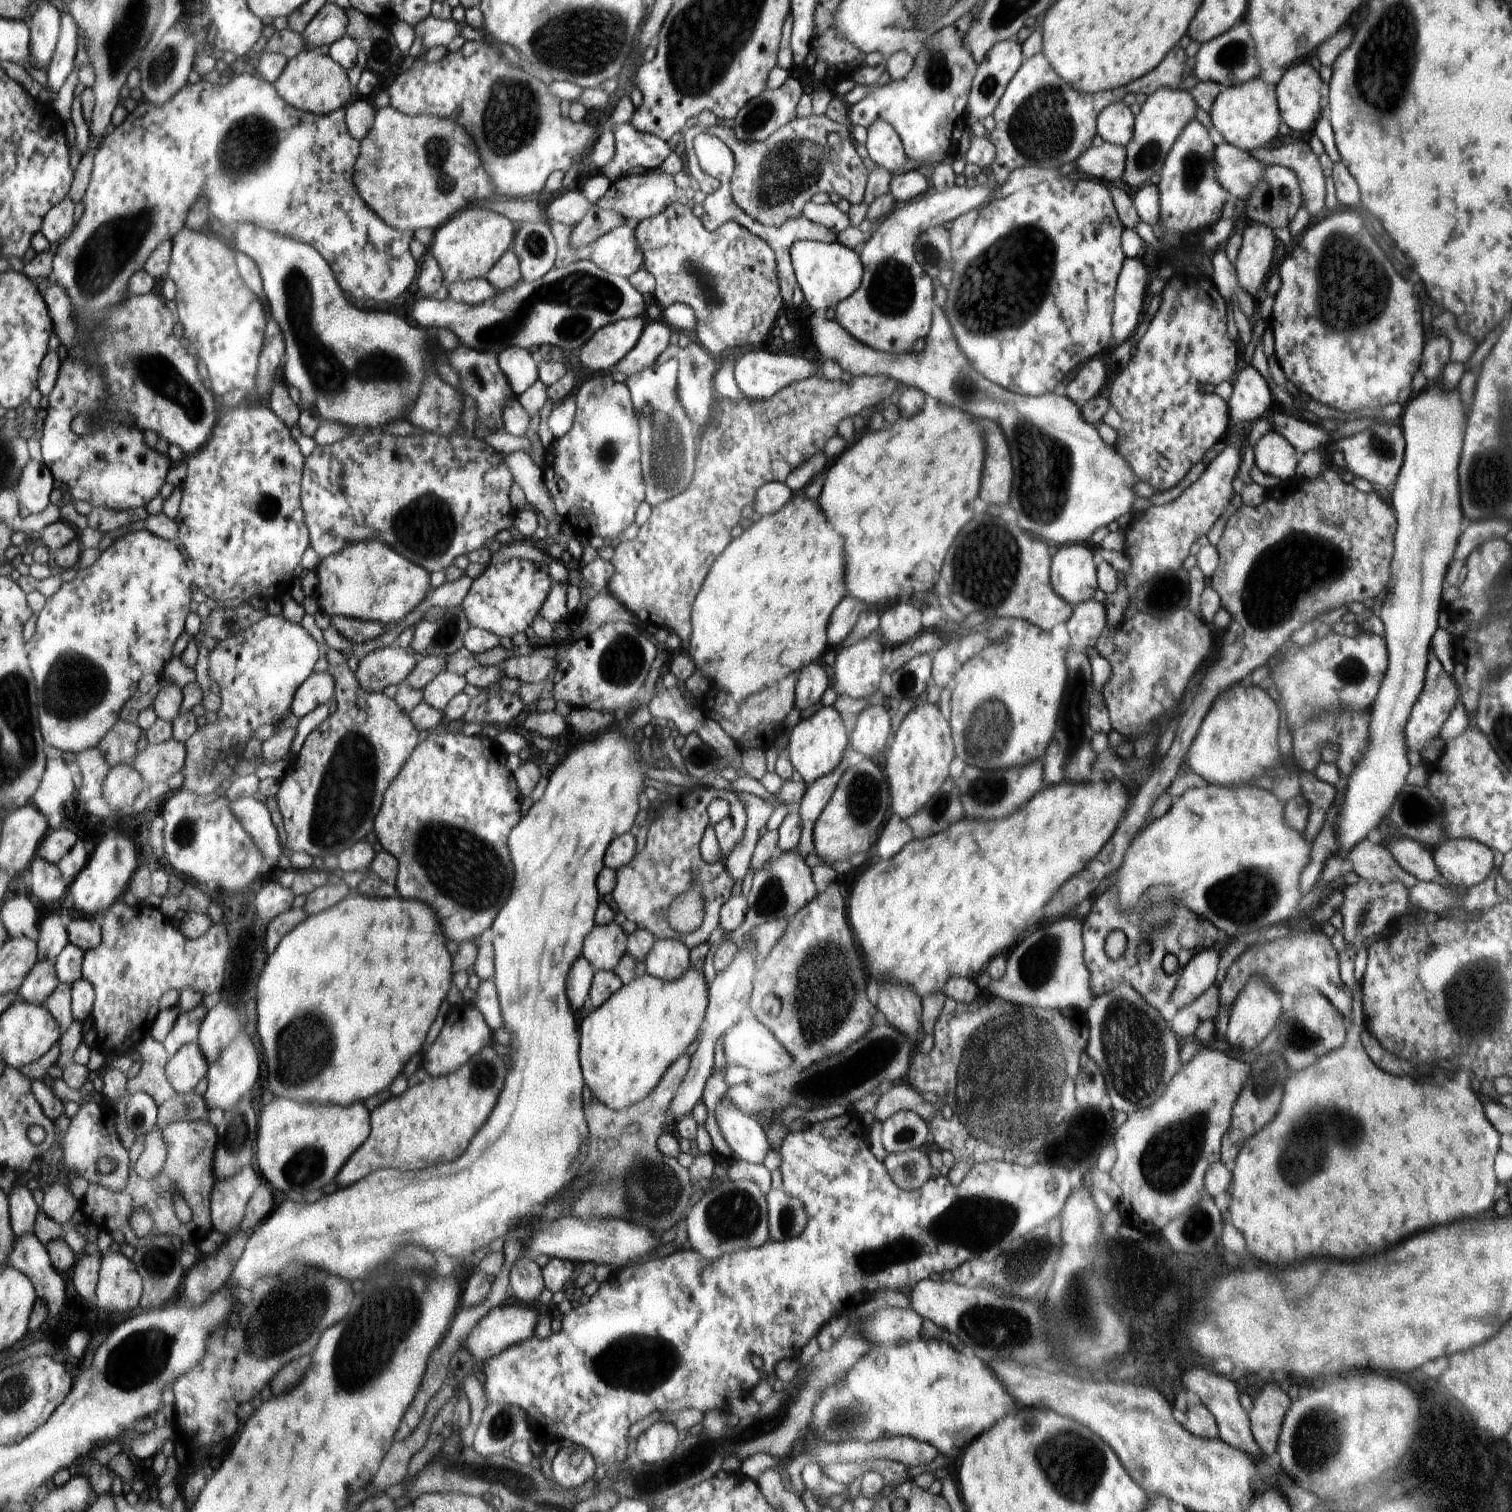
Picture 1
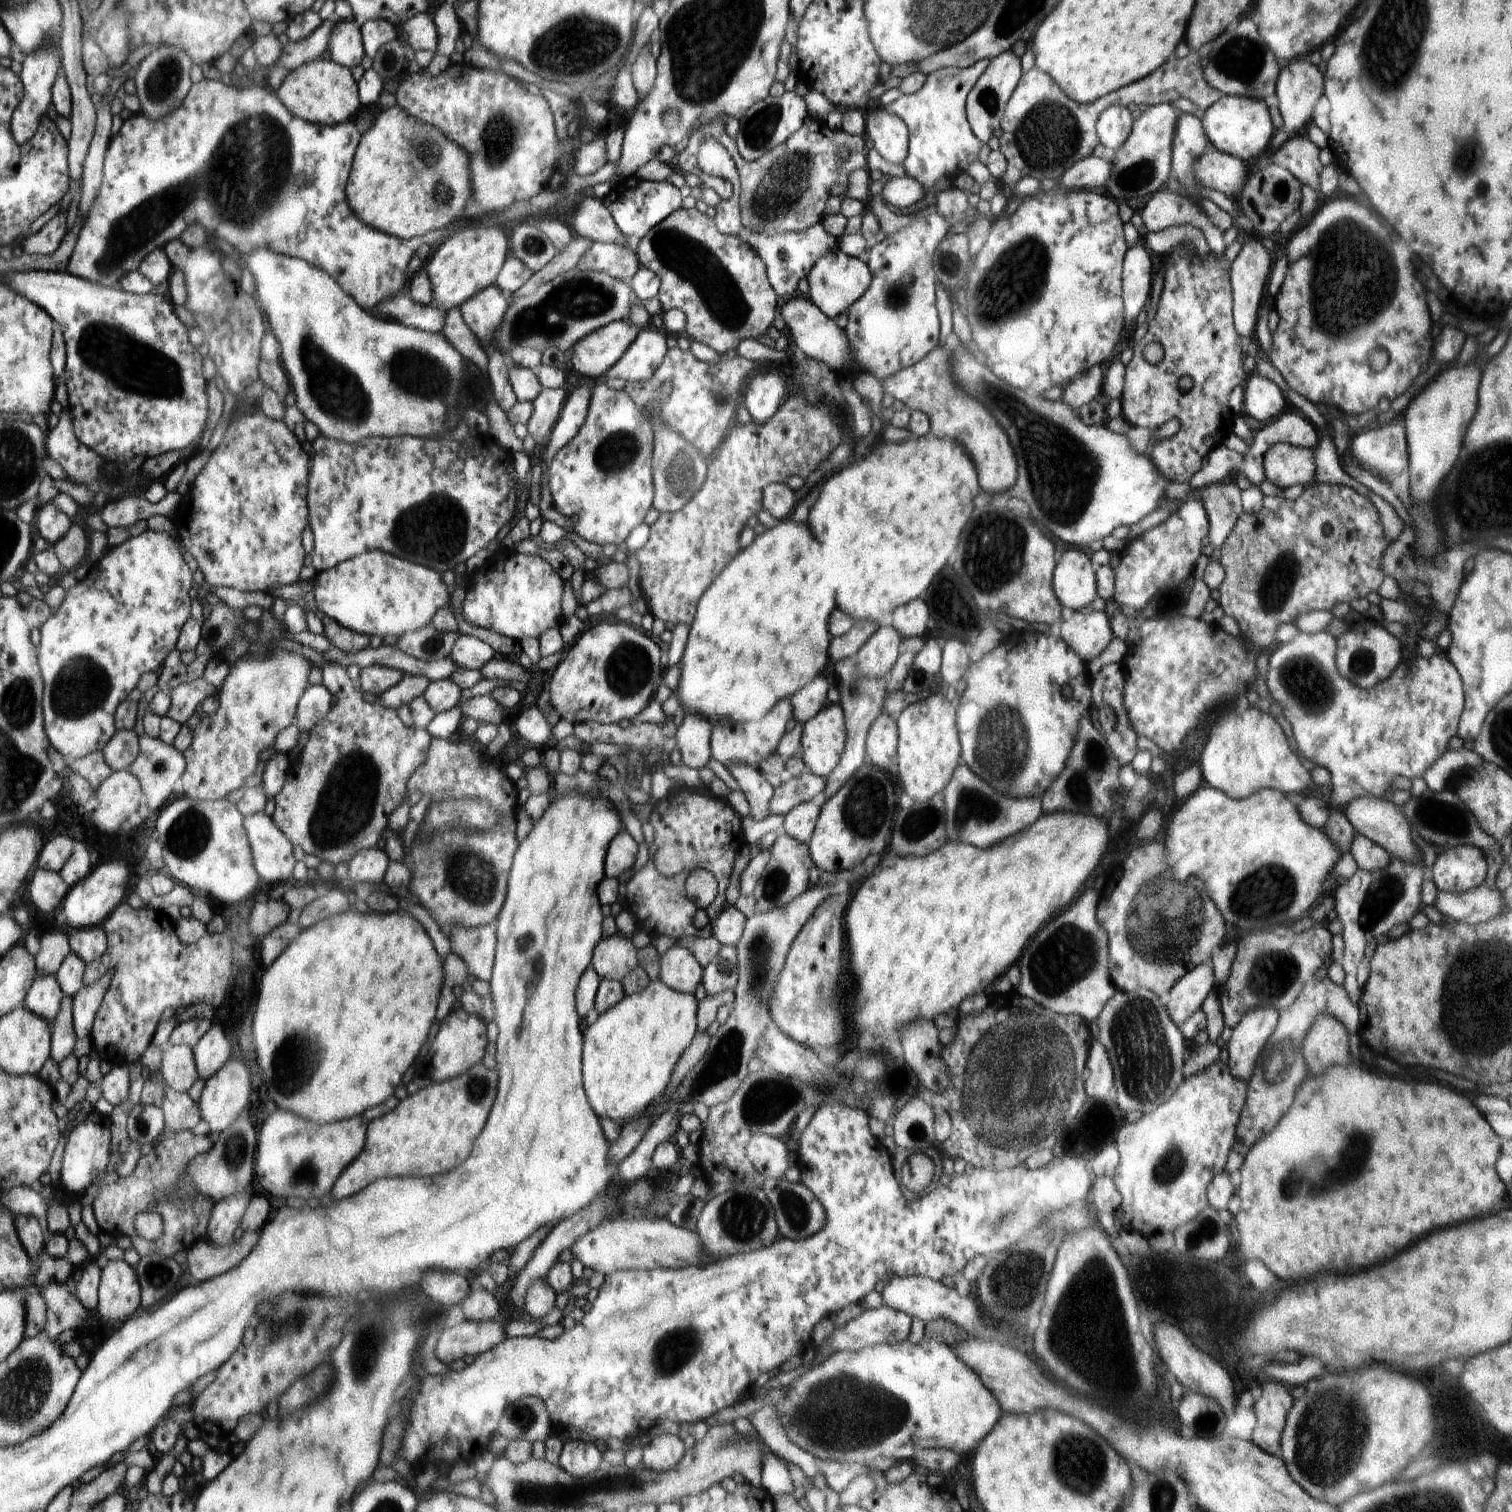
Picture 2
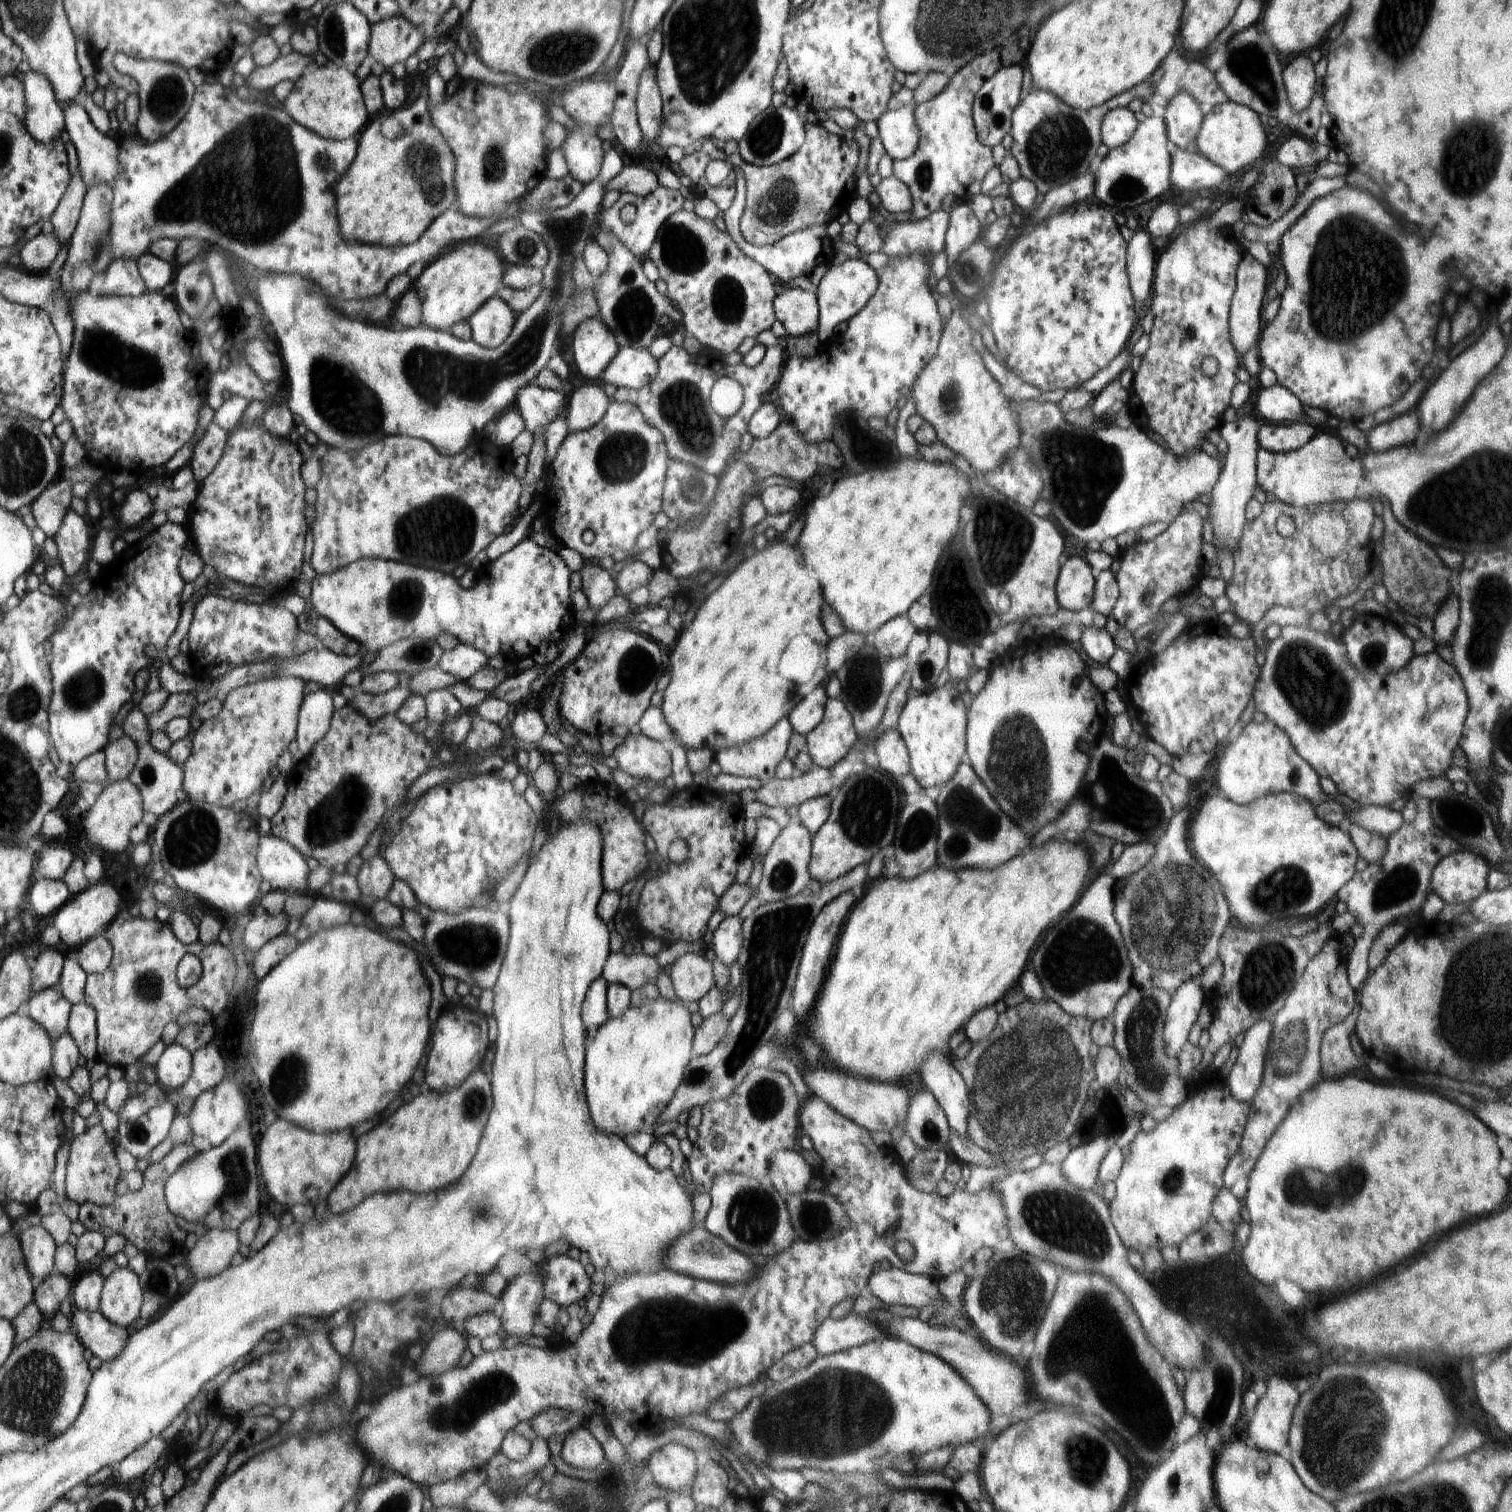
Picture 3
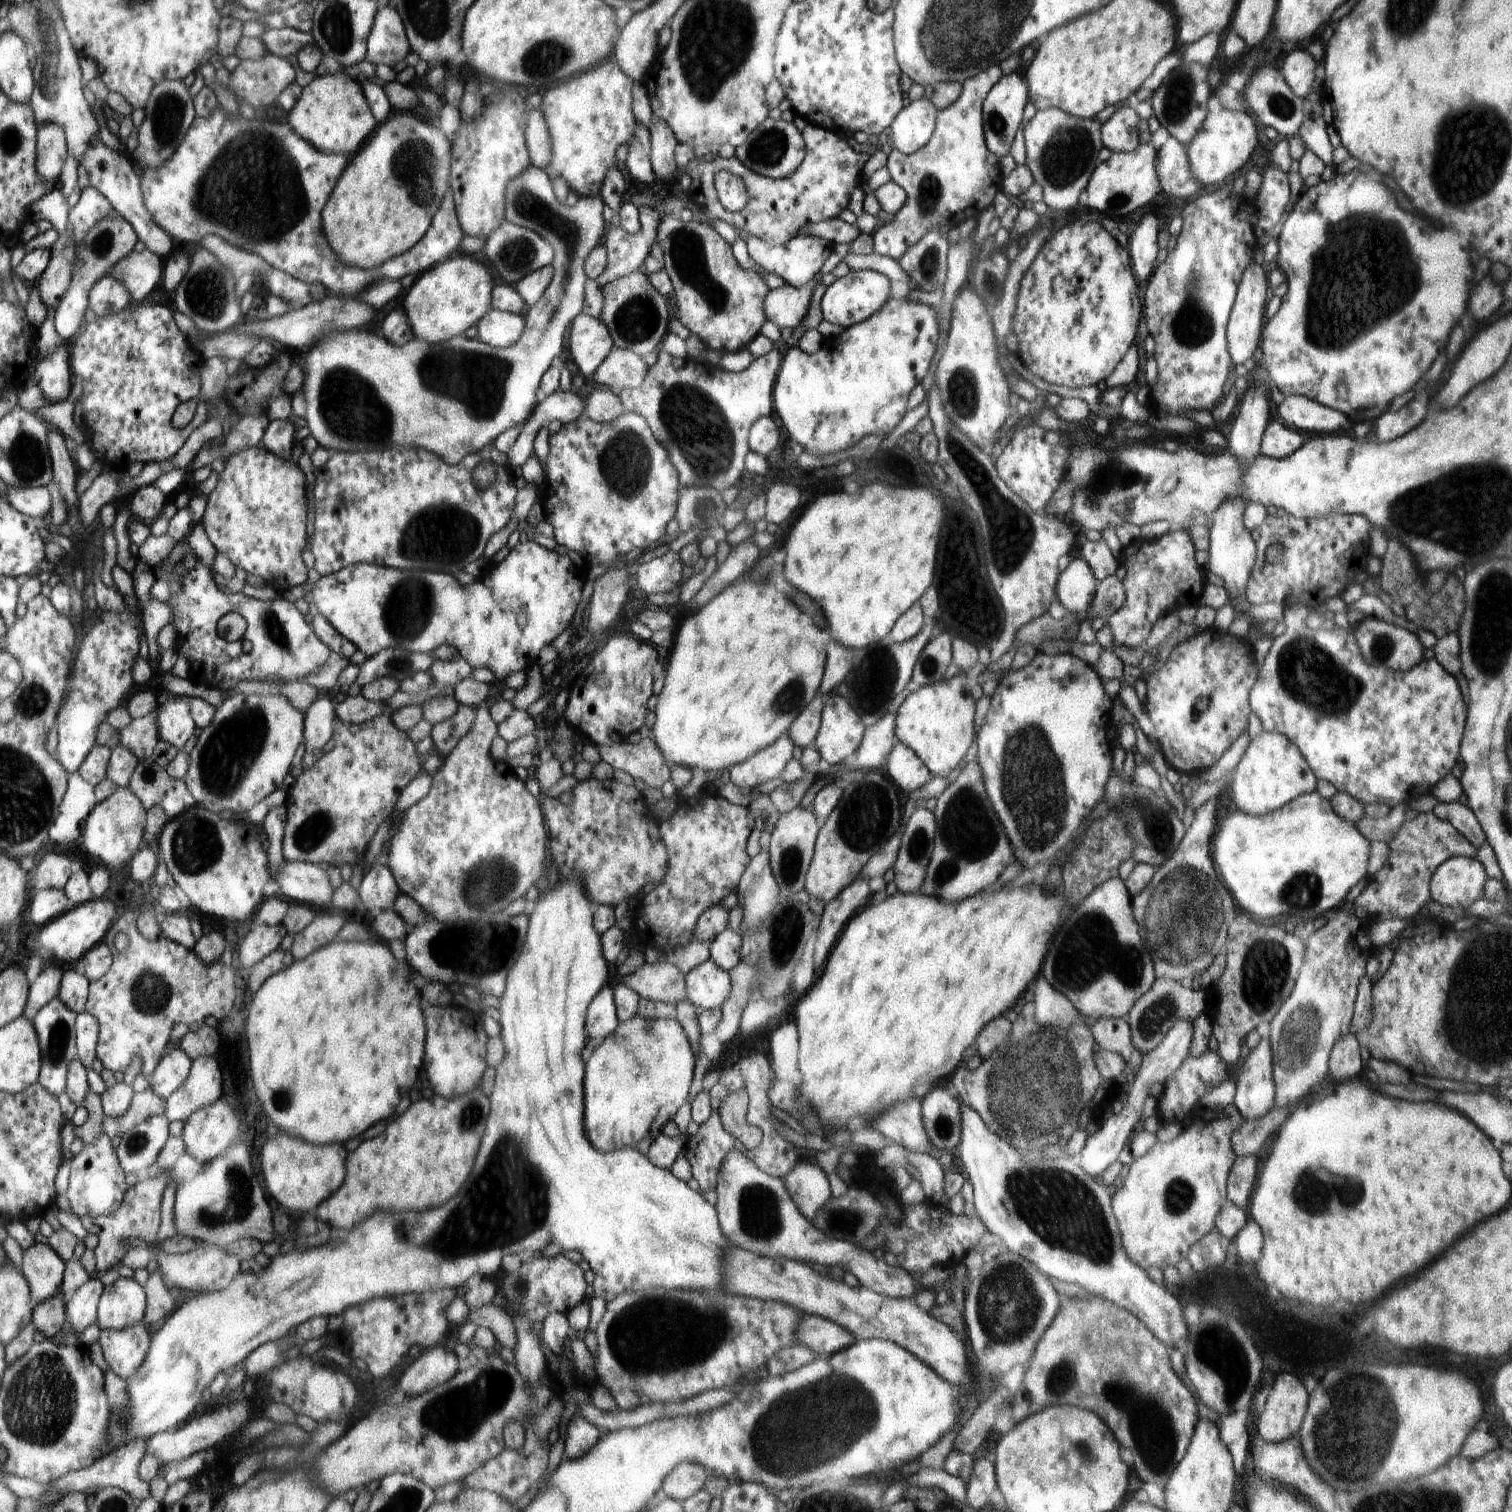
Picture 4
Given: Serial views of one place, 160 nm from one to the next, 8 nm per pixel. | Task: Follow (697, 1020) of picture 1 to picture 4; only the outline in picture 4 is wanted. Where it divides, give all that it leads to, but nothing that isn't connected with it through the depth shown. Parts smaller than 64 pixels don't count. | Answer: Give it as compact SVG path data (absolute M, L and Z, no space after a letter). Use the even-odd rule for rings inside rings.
M640 1018L620 1022L592 1052L584 1074L584 1128L600 1152L636 1146L642 1138L656 1139L666 1122L674 1121L678 1108L686 1102L694 1080L694 1052L687 1032L674 1018Z

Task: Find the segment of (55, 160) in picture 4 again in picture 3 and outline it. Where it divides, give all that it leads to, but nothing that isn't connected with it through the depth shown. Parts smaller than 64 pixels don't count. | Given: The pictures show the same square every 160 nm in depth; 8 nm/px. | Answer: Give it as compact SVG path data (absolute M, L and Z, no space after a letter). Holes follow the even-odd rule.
M33 69L23 75L23 80L28 100L28 132L44 144L58 142L67 130L66 114L52 82L48 76Z

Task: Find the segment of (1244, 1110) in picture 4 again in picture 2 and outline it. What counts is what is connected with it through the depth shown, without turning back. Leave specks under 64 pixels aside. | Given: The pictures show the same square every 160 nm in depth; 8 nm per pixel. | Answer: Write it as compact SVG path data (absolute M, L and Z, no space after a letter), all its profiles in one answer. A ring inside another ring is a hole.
M1266 1006L1244 1013L1233 1028L1233 1036L1228 1043L1227 1065L1232 1076L1246 1083L1250 1080L1260 1051L1275 1031L1279 1013Z

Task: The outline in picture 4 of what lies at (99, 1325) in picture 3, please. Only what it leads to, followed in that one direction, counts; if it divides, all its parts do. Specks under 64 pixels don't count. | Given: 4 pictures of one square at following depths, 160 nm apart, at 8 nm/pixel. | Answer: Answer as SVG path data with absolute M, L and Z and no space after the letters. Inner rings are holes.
M144 1325L126 1330L104 1330L101 1328L99 1343L109 1366L126 1381L134 1378L152 1348L152 1334Z

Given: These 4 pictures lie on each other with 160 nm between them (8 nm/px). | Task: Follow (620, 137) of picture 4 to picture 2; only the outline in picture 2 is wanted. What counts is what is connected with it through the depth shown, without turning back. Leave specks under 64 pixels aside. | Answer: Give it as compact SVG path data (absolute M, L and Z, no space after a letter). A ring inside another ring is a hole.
M595 137L587 143L580 143L571 158L574 166L571 168L578 176L588 176L602 168L607 162L607 148L604 138Z

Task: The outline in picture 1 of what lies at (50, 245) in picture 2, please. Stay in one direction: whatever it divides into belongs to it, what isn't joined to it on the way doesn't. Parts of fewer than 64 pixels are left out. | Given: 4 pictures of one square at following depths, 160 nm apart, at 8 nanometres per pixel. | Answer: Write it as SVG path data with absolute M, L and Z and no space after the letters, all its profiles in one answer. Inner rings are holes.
M66 198L55 206L45 219L43 234L50 243L60 242L76 224L76 203L72 198Z

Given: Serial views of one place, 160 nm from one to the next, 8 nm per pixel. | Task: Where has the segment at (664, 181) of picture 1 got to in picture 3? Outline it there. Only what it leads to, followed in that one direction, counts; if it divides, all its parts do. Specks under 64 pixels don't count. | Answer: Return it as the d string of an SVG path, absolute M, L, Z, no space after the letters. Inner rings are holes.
M658 186L648 196L636 196L636 194L630 194L630 192L622 192L612 208L602 211L602 226L606 230L614 232L620 238L620 242L634 254L634 257L638 256L638 259L644 260L646 252L652 248L652 244L655 244L660 228L663 227L670 216L675 215L682 208L682 202L684 202L684 198L682 198L679 190L670 190L662 186ZM627 206L634 207L634 210L636 210L636 216L634 216L632 222L623 220L622 211Z

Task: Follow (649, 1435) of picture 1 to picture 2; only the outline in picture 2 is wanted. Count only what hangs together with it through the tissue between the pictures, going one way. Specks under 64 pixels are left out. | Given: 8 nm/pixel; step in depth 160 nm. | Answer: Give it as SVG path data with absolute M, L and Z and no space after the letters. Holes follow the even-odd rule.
M656 1431L643 1446L643 1466L658 1472L670 1471L684 1460L686 1452L682 1438Z

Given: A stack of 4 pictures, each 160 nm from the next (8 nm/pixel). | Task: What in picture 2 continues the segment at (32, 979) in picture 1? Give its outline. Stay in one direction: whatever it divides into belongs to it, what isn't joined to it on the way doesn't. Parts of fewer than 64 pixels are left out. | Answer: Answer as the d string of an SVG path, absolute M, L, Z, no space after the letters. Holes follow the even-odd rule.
M39 975L28 993L26 1006L54 1024L63 1010L64 995L57 975Z

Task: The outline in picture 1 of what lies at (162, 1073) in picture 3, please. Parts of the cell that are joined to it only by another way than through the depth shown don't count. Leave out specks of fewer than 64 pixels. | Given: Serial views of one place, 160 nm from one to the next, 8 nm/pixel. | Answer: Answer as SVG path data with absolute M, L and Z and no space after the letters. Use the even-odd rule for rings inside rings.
M190 1043L171 1057L167 1073L178 1094L183 1095L196 1090L204 1078L209 1078L211 1066L200 1043Z

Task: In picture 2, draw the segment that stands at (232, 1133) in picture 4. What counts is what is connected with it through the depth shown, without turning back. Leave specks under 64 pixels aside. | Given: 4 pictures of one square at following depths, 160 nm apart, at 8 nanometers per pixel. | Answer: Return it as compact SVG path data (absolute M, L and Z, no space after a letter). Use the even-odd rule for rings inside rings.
M230 1058L218 1075L208 1079L200 1104L202 1116L217 1136L239 1118L248 1104L250 1074L239 1060Z

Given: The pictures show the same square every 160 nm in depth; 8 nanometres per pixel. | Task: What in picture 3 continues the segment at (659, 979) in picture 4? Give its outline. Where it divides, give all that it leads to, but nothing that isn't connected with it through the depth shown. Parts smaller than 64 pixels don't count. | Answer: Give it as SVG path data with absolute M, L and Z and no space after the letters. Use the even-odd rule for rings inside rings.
M612 952L604 964L603 978L607 983L620 984L632 991L650 982L655 984L660 970L663 969L654 956Z

